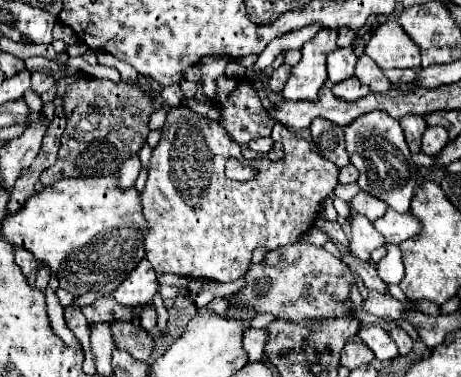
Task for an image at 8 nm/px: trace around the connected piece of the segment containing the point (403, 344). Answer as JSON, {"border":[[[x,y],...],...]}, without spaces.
{"border":[[[395,326],[393,330],[389,330],[389,336],[395,340],[401,356],[405,356],[411,350],[411,338],[409,338],[409,334],[401,326]]]}

